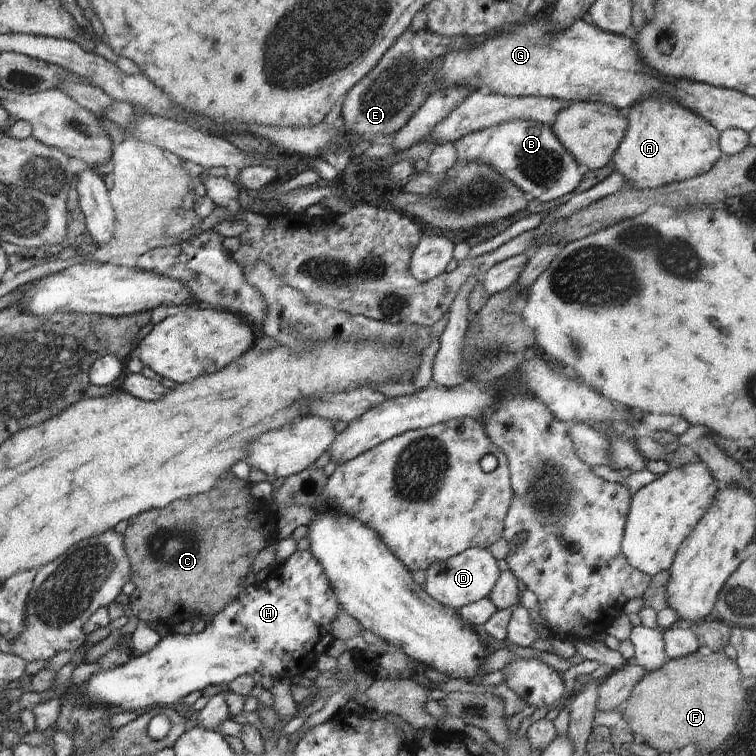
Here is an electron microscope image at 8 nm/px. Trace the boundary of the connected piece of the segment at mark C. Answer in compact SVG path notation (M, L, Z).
M230 469L224 473L224 476L220 478L217 484L212 487L207 493L199 495L188 495L187 497L175 500L164 508L157 509L156 511L146 511L140 513L138 516L132 518L127 529L123 533L124 548L131 564L131 582L134 583L135 589L129 596L129 608L131 614L149 624L174 624L174 616L176 614L184 614L182 620L191 620L191 618L198 618L201 616L214 616L229 603L229 600L237 598L237 596L245 588L244 580L248 576L248 572L251 571L255 558L260 554L261 550L264 550L267 546L270 546L273 542L270 538L274 536L272 532L264 530L264 512L257 512L252 506L254 501L251 492L253 489L250 487L249 481L243 481L238 479Z

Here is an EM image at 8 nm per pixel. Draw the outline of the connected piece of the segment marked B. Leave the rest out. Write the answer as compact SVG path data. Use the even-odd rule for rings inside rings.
M520 119L503 122L462 137L454 142L454 146L457 160L480 159L483 165L512 181L527 197L541 203L570 194L584 175L583 168L558 140L551 127L538 121Z

